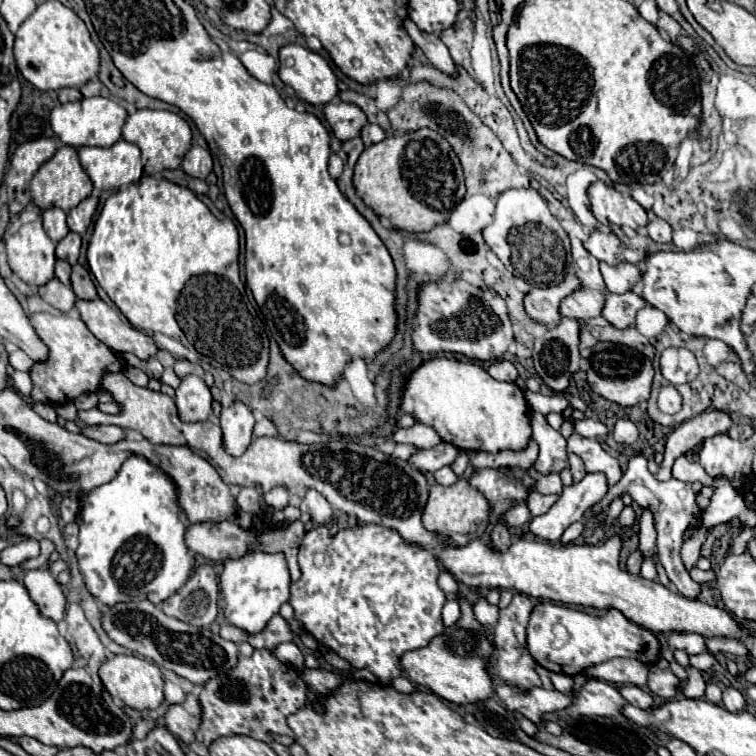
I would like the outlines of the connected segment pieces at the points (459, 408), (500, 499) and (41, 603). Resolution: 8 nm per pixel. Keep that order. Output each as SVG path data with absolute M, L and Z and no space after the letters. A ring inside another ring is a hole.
M431 358L421 362L419 368L415 368L403 386L403 398L399 412L409 414L415 418L415 422L435 428L435 432L441 436L441 440L465 448L465 450L479 450L479 452L501 452L501 450L525 450L531 440L531 408L527 408L525 392L511 382L499 382L491 378L483 366L473 362L463 362L457 358Z
M481 468L471 478L471 486L475 486L491 502L499 516L515 502L523 502L527 498L527 490L533 486L533 480L523 470Z
M47 568L27 572L25 578L23 578L23 584L25 584L31 600L37 604L41 616L51 618L53 622L63 620L67 598L63 594L63 588L49 574Z

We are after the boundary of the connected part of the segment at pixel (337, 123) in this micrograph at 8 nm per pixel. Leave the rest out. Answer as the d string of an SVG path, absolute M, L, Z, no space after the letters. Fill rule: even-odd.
M329 102L325 104L325 120L329 122L337 140L347 142L361 134L361 128L367 124L365 112L355 104L345 102Z

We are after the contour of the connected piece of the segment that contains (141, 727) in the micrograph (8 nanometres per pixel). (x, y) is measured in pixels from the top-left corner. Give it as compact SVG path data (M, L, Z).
M154 720L139 721L133 728L132 737L134 739L142 740L147 735L147 732L155 726L155 724L157 724L157 721Z

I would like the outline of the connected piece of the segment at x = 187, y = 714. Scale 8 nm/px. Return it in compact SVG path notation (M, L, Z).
M187 694L187 698L179 704L173 704L165 718L165 726L181 740L181 742L191 742L195 738L195 730L201 724L201 704L199 698L193 694Z

